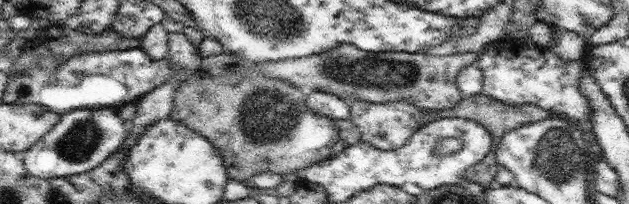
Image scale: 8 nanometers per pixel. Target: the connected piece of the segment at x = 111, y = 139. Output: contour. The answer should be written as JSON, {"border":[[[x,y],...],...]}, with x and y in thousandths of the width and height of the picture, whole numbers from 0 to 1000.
{"border":[[[200,525],[126,529],[100,559],[68,676],[32,750],[46,853],[65,877],[103,873],[157,819],[199,691],[203,569]]]}

